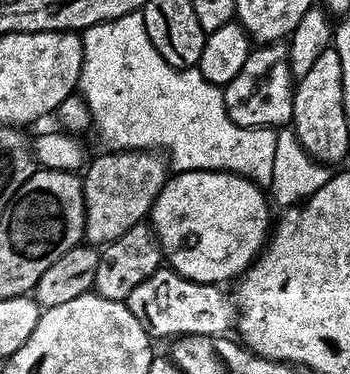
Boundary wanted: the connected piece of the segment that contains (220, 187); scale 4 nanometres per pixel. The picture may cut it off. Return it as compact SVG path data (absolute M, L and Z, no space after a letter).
M182 171L165 180L165 188L153 202L151 226L161 240L161 250L170 268L191 281L225 285L228 279L233 281L244 275L265 250L271 234L269 207L266 192L242 175L228 175L226 171Z

